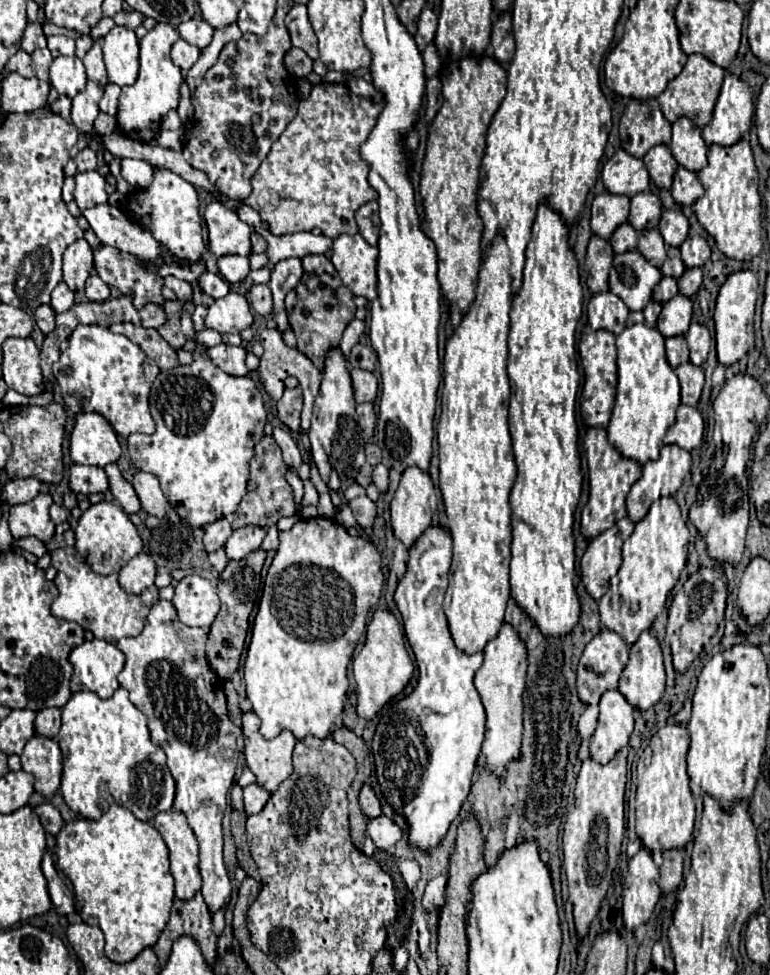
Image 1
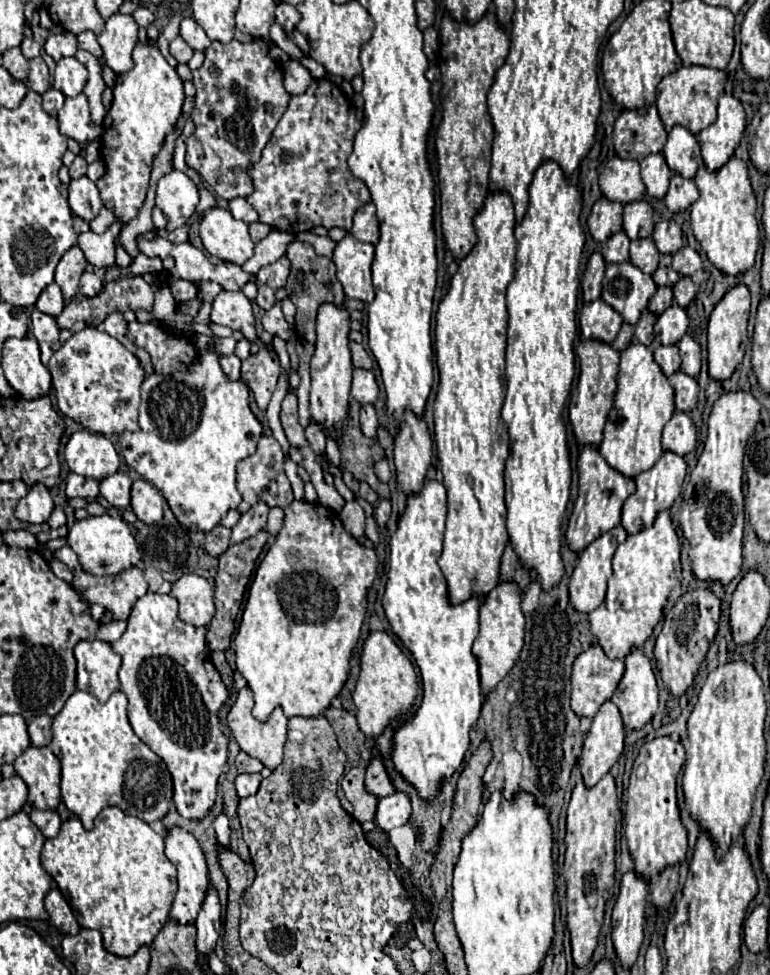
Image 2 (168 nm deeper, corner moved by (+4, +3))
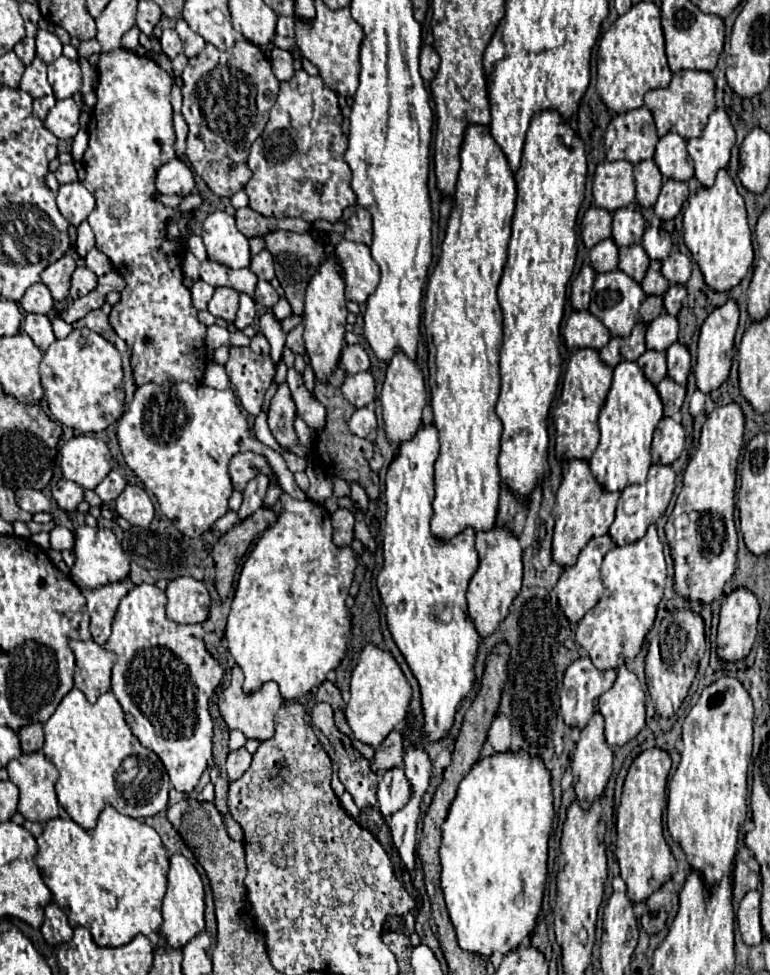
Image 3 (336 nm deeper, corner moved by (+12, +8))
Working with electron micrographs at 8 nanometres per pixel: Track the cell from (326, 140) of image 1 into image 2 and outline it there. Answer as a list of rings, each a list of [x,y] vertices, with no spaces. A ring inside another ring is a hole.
[[[328,78],[314,80],[304,94],[292,96],[288,110],[280,118],[268,146],[262,152],[262,158],[252,166],[250,172],[254,180],[254,192],[246,200],[260,214],[260,222],[276,230],[290,232],[294,236],[300,232],[308,232],[316,226],[324,226],[326,230],[344,228],[346,232],[350,232],[354,212],[370,202],[368,186],[360,178],[354,178],[346,164],[352,152],[352,140],[358,130],[360,120],[356,118],[354,104]]]

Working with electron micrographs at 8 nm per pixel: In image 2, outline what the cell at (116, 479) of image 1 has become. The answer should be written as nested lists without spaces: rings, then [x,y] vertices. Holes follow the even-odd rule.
[[[114,472],[100,482],[100,494],[114,508],[128,508],[130,506],[130,486],[132,486],[132,480],[128,474]]]

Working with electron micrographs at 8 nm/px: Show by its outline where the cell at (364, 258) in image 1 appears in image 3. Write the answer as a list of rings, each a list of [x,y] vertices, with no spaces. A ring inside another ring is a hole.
[[[342,239],[334,247],[334,255],[338,257],[344,271],[346,299],[354,303],[364,303],[380,281],[380,267],[372,259],[370,247],[364,243]]]

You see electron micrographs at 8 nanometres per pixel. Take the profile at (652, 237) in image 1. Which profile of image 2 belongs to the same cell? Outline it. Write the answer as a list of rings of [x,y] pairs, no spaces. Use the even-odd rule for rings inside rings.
[[[650,236],[632,240],[632,244],[630,244],[632,264],[636,264],[638,268],[644,268],[644,272],[652,274],[658,266],[658,258],[660,258],[660,252],[658,252],[658,248]]]

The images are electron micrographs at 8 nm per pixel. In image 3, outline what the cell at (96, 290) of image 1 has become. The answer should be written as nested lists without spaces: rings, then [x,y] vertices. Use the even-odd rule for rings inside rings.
[[[76,267],[74,275],[72,275],[72,287],[70,287],[70,297],[72,299],[80,299],[84,295],[88,295],[94,287],[96,287],[96,275],[88,269],[88,267]]]

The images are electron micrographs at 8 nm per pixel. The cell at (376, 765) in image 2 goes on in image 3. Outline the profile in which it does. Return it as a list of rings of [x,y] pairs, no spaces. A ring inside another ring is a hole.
[[[394,729],[384,739],[384,743],[376,749],[376,755],[374,755],[374,761],[372,761],[372,769],[376,773],[392,769],[392,767],[402,763],[402,757],[404,757],[404,737],[402,737],[400,729]]]

